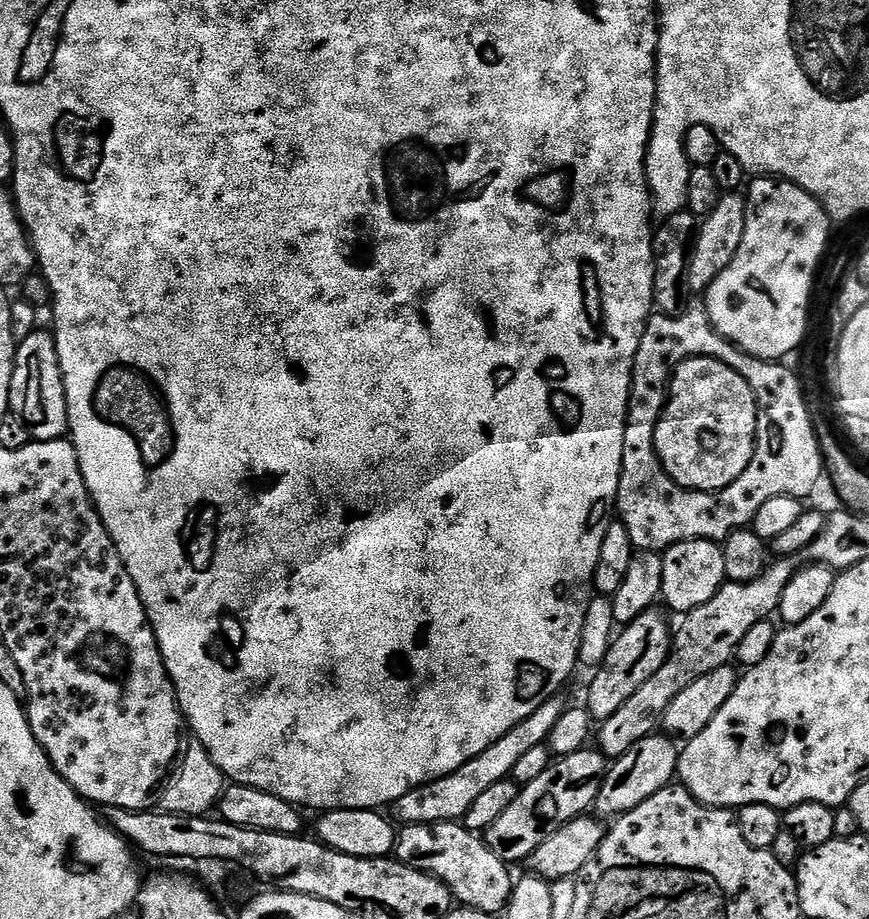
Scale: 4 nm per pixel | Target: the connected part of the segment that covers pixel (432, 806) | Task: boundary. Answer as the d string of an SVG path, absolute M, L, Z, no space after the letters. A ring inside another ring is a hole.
M560 698L548 700L542 706L538 706L538 710L534 710L534 714L530 714L530 718L518 722L518 726L514 726L514 730L510 730L510 734L498 738L498 742L494 742L494 746L482 750L482 754L478 758L466 762L466 766L454 770L454 774L432 780L429 784L423 784L402 794L402 798L398 798L394 805L397 816L395 819L401 825L446 824L463 821L470 806L474 806L474 802L478 802L478 797L485 790L490 790L490 786L494 786L494 782L511 777L514 766L518 766L518 761L522 759L522 754L528 753L534 746L547 741L550 730L554 730L558 718L562 718L565 707L565 701L560 701Z

